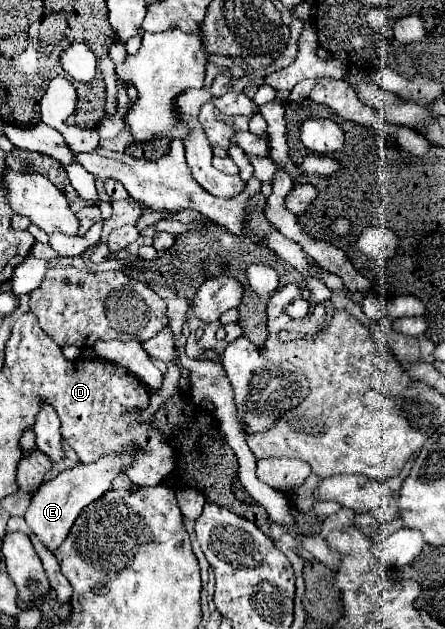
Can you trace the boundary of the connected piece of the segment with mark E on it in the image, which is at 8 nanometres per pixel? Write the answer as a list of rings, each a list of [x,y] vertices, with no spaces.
[[[104,457],[98,459],[94,463],[88,465],[76,465],[72,469],[66,469],[62,473],[58,473],[54,479],[44,481],[38,491],[32,493],[30,497],[30,505],[26,507],[24,519],[28,523],[28,527],[32,529],[32,533],[50,549],[54,551],[56,547],[62,545],[62,541],[66,539],[72,523],[76,521],[76,517],[80,515],[80,511],[90,505],[92,501],[96,501],[98,497],[102,497],[108,489],[112,479],[118,475],[118,471],[122,471],[126,465],[130,463],[130,457]]]

